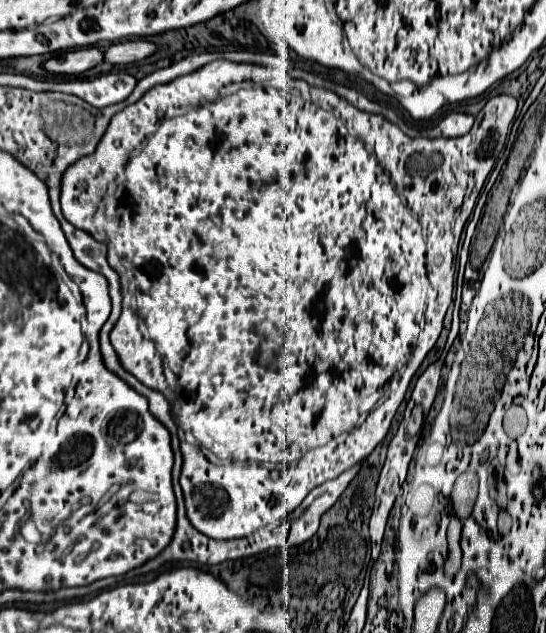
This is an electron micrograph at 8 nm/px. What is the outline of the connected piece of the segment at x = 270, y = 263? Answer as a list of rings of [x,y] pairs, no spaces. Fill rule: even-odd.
[[[259,21],[257,24],[264,49],[277,56],[274,66],[215,60],[169,84],[151,88],[141,100],[129,104],[125,110],[113,116],[109,130],[99,142],[97,150],[89,158],[81,158],[69,166],[61,180],[61,208],[65,218],[77,228],[85,226],[85,222],[91,222],[89,232],[99,240],[105,224],[107,244],[113,242],[117,250],[115,252],[109,246],[109,264],[121,276],[123,312],[111,330],[111,344],[125,370],[129,370],[149,388],[161,390],[167,394],[167,398],[173,398],[173,418],[179,426],[177,435],[183,456],[183,472],[179,482],[185,496],[187,516],[199,532],[217,540],[249,536],[269,522],[283,522],[315,486],[337,478],[345,470],[365,460],[386,437],[413,376],[444,328],[443,321],[451,305],[453,292],[453,262],[463,226],[475,208],[485,178],[493,170],[495,160],[507,142],[511,122],[517,112],[517,100],[513,96],[501,94],[487,100],[487,104],[477,114],[471,132],[465,136],[435,140],[409,138],[397,126],[385,122],[385,118],[361,112],[329,90],[313,88],[305,80],[289,78],[286,64],[291,59],[290,51],[295,50],[279,38],[269,38],[261,30]],[[165,364],[169,364],[177,376],[175,388],[169,386],[169,372],[165,372]]]

